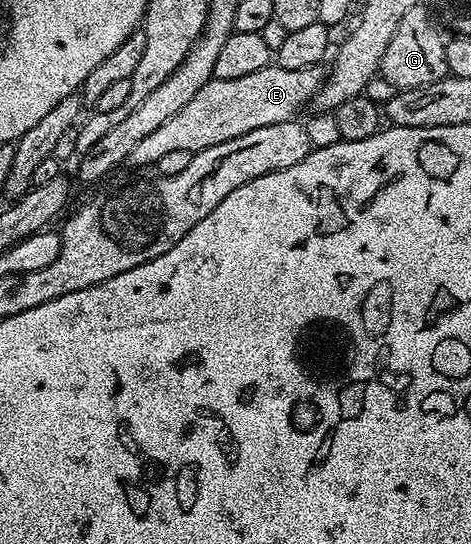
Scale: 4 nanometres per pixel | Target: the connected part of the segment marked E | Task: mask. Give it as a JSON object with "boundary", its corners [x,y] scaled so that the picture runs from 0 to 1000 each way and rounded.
{"boundary":[[[573,118],[550,125],[550,132],[533,132],[527,140],[505,140],[501,147],[465,147],[446,143],[414,178],[401,189],[389,191],[363,221],[350,222],[329,243],[321,243],[293,265],[278,287],[272,290],[272,303],[308,305],[299,309],[331,307],[333,298],[350,283],[361,279],[406,279],[418,283],[427,276],[448,272],[456,265],[473,265],[482,257],[499,257],[499,250],[524,250],[524,243],[541,243],[541,235],[567,235],[567,228],[601,228],[624,222],[631,210],[645,195],[662,189],[665,178],[677,169],[677,162],[690,151],[694,134],[688,119],[662,121],[660,125],[601,125],[586,118]]]}

